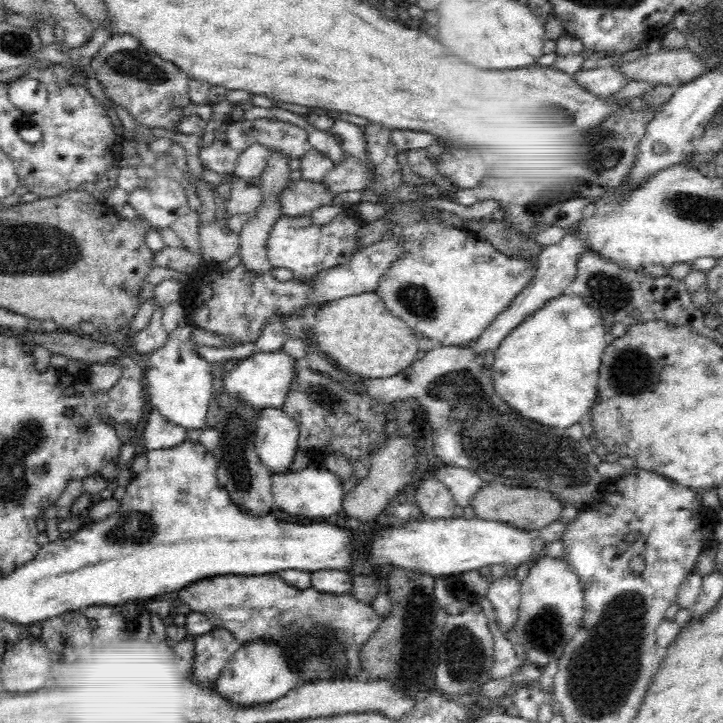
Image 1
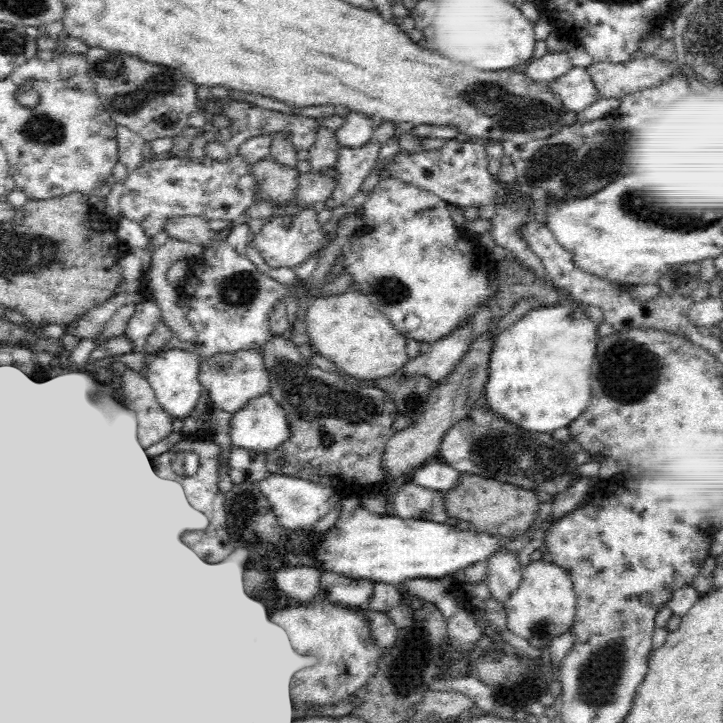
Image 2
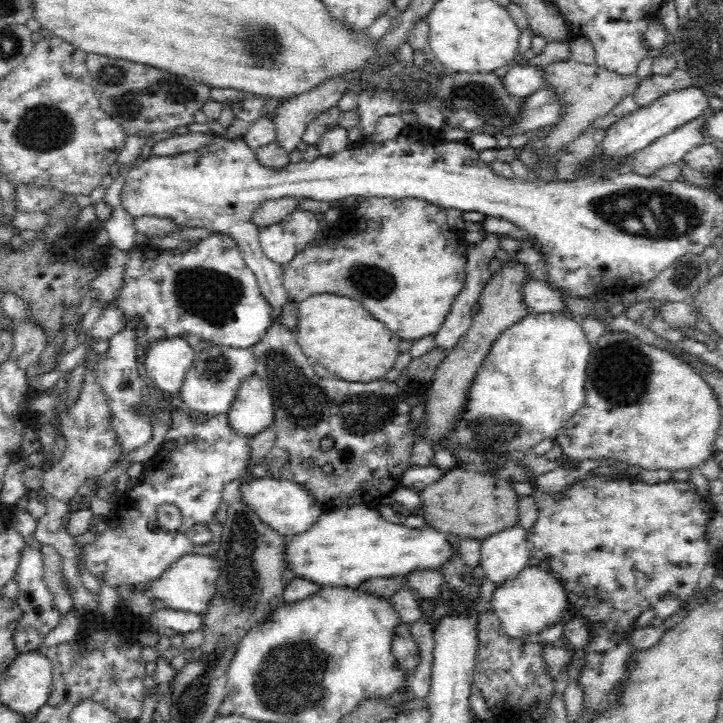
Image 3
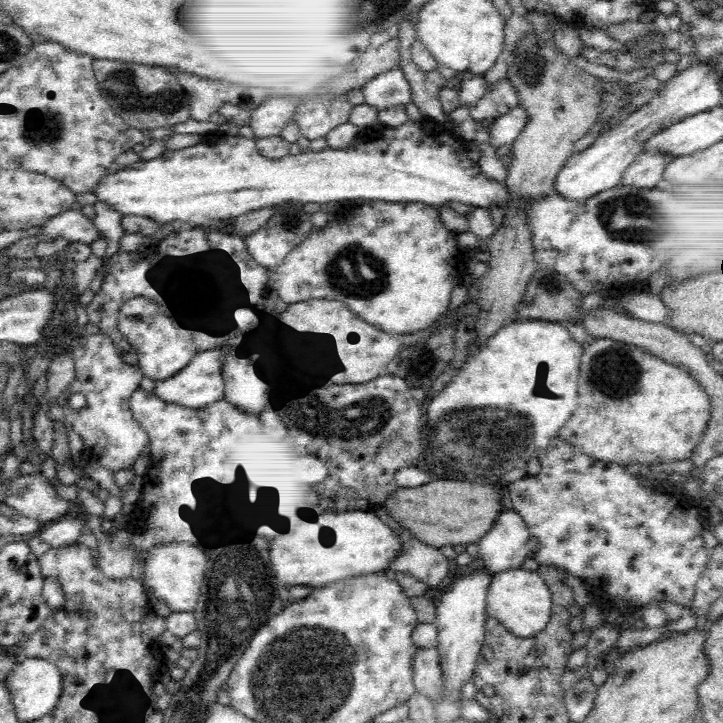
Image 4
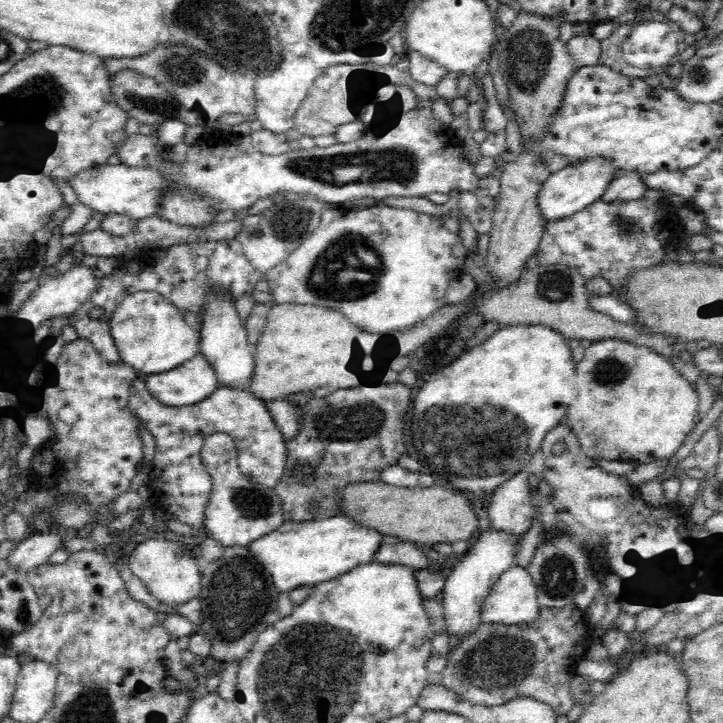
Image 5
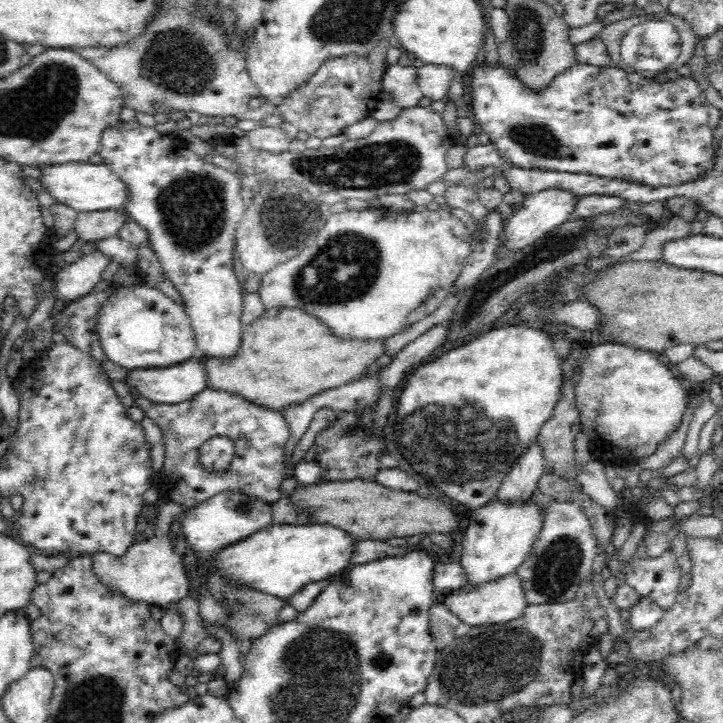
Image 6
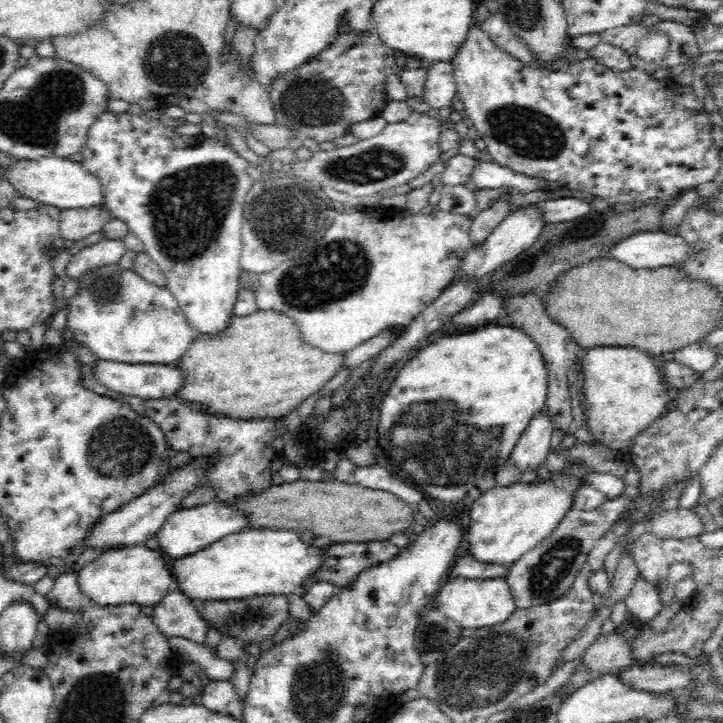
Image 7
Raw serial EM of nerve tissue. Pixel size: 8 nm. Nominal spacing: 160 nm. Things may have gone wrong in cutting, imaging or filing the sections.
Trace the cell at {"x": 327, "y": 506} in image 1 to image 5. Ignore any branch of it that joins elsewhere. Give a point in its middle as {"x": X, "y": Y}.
{"x": 239, "y": 512}

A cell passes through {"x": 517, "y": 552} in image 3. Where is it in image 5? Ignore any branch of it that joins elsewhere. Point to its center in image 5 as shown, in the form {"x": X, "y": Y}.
{"x": 511, "y": 510}

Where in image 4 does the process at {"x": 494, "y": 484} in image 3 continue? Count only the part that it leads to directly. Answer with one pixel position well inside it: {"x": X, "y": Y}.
{"x": 443, "y": 514}

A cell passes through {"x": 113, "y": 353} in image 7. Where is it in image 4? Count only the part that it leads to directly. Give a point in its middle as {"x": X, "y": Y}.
{"x": 162, "y": 347}

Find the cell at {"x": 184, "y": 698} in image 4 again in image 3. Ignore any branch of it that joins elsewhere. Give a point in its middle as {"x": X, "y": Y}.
{"x": 253, "y": 559}

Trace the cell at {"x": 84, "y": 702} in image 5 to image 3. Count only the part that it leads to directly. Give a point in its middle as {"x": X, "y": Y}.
{"x": 113, "y": 674}

